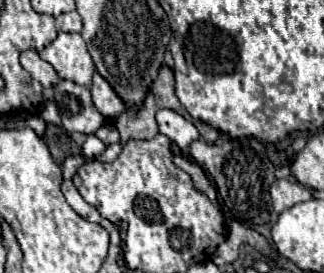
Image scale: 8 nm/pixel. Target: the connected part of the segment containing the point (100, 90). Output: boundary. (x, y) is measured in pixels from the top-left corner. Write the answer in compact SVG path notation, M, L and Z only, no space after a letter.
M99 73L93 75L91 99L93 99L93 105L99 109L99 113L105 117L107 123L117 121L117 117L125 111L123 101L117 97L117 93L111 89L111 85Z

